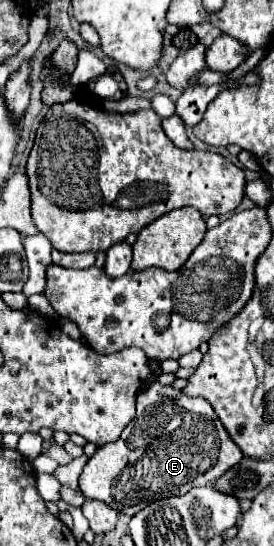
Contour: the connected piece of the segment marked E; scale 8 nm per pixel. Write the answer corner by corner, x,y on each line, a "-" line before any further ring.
154,381
138,393
136,417
120,439
98,447
88,459
80,475
80,491
86,499
104,501
132,517
160,497
182,497
192,487
216,483
240,459
242,451
228,437
206,399
188,397

